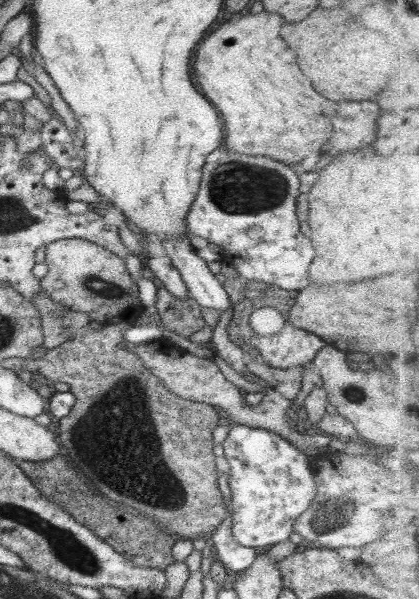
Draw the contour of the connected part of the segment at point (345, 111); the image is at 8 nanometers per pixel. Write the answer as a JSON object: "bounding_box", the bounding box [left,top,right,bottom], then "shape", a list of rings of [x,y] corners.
{"bounding_box":[289,102,381,174],"shape":[[[342,102],[342,104],[338,104],[336,114],[332,118],[330,140],[327,140],[324,146],[315,150],[304,161],[290,165],[289,168],[297,174],[319,172],[324,166],[328,165],[328,162],[334,161],[338,155],[344,155],[345,152],[353,152],[357,148],[368,146],[375,139],[377,118],[380,112],[381,110],[378,110],[378,106],[374,102]]]}

